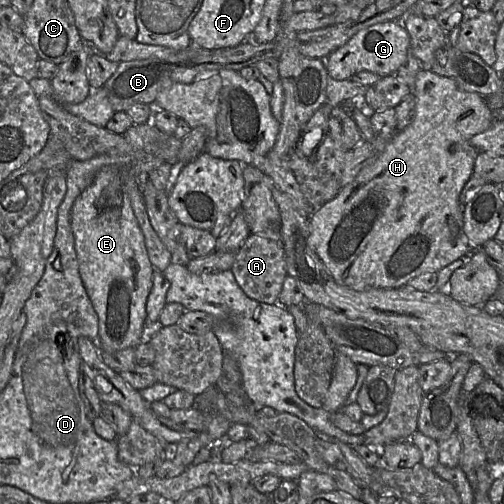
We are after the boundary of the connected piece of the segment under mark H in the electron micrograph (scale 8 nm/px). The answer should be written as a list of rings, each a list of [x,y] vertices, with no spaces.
[[[421,69],[415,80],[413,93],[416,99],[415,115],[411,123],[402,131],[396,132],[385,145],[376,160],[361,169],[355,178],[341,188],[338,194],[326,202],[319,210],[310,216],[309,247],[319,256],[334,280],[343,286],[355,290],[367,288],[395,289],[404,286],[409,280],[426,272],[437,272],[456,259],[462,259],[472,253],[468,246],[467,237],[463,231],[463,205],[460,202],[460,193],[473,174],[477,149],[474,148],[470,139],[487,129],[493,124],[493,112],[486,104],[483,96],[475,92],[467,92],[460,88],[457,83],[447,77],[438,75],[431,70]]]

